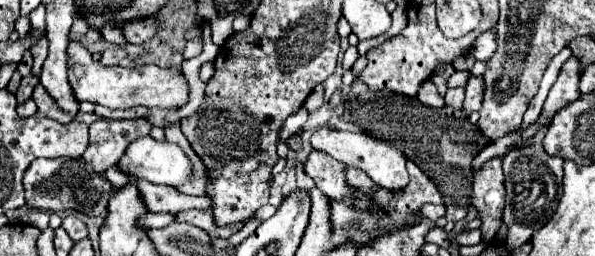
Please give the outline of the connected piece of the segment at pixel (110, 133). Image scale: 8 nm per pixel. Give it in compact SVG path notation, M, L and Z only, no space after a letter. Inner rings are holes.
M132 119L132 121L94 121L90 125L90 145L82 155L88 163L92 163L94 171L104 173L106 169L118 163L118 155L126 149L126 143L134 141L136 137L146 135L146 121Z

